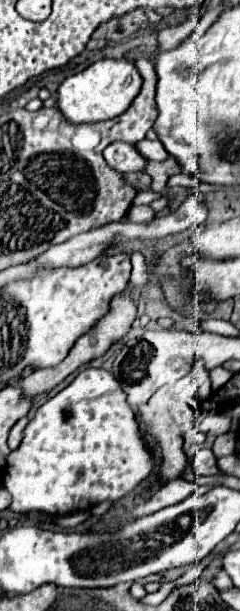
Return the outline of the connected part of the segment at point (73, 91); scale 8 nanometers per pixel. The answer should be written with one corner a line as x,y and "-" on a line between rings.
100,59
78,75
70,75
58,89
56,107
72,123
106,121
122,115
136,99
142,87
142,77
130,59

